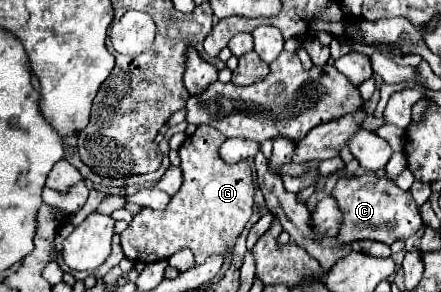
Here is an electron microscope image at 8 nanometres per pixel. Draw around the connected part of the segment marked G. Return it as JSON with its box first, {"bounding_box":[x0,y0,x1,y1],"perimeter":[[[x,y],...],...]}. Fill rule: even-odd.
{"bounding_box":[121,127,253,263],"perimeter":[[[197,127],[179,147],[183,185],[171,197],[167,209],[155,211],[143,207],[129,227],[121,233],[121,247],[127,259],[153,263],[159,259],[169,259],[181,249],[191,249],[197,263],[207,257],[233,247],[239,233],[253,213],[253,171],[249,161],[237,165],[227,165],[219,157],[219,147],[225,137],[211,127]]]}

